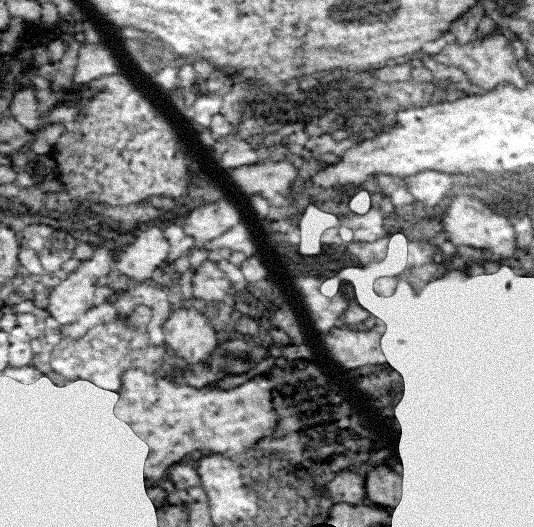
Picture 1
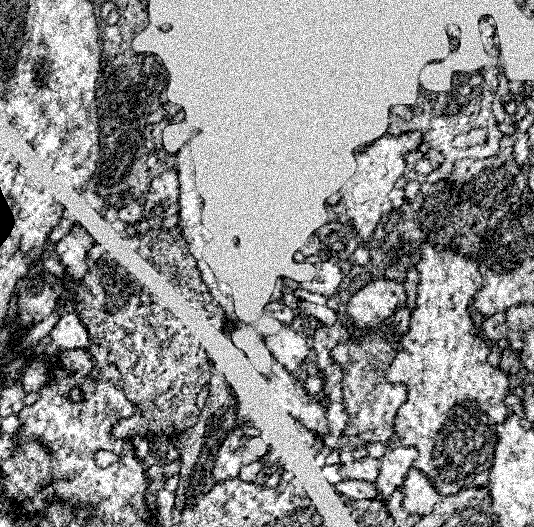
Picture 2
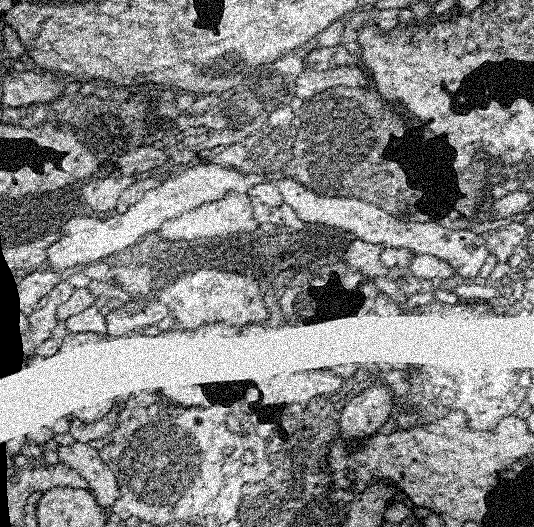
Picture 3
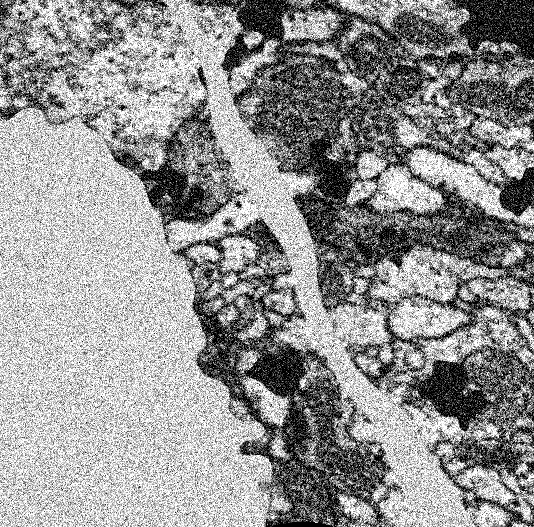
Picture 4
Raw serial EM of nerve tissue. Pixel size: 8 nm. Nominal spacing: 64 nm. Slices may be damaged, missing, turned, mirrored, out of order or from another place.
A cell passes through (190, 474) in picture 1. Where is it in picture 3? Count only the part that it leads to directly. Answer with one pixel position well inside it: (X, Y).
(397, 513)

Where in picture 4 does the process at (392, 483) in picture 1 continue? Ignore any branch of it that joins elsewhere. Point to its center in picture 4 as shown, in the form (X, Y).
(400, 511)

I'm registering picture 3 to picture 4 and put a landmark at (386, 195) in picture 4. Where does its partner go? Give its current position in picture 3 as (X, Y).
(244, 218)

